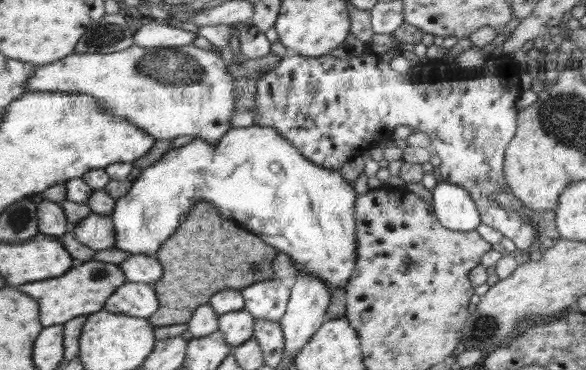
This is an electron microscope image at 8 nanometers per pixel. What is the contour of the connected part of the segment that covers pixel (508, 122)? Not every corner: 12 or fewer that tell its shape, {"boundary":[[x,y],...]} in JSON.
{"boundary":[[372,52],[280,59],[254,125],[330,170],[396,126],[427,134],[444,181],[528,250],[494,194],[521,63],[402,80]]}

